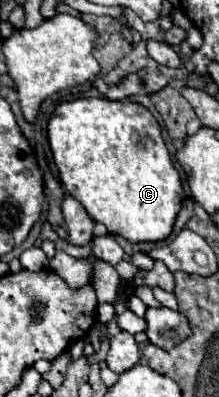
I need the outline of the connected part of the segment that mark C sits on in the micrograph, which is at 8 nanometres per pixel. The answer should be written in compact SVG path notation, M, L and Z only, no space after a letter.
M104 97L60 103L48 123L48 141L64 189L84 205L92 221L102 223L110 233L122 235L132 243L162 241L170 235L182 203L182 183L170 161L160 125L146 107Z

